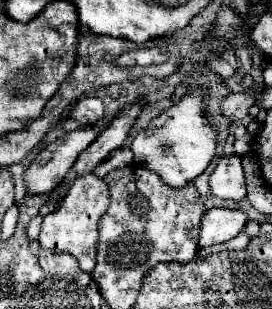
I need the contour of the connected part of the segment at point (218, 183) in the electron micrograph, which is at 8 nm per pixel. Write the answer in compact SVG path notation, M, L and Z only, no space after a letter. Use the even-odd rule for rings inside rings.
M238 155L220 157L208 183L214 197L242 201L246 197L246 179L242 169L242 159Z

